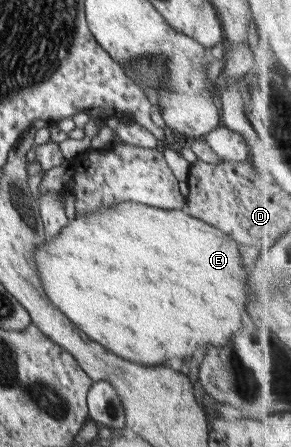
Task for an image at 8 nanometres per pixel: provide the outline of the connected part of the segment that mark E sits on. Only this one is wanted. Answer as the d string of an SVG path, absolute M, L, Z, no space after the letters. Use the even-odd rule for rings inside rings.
M122 201L112 207L102 207L90 213L76 213L75 218L68 220L68 224L56 237L48 236L48 241L38 245L34 260L40 273L42 286L50 300L65 313L74 325L83 330L89 339L105 346L108 351L125 360L143 365L163 365L164 362L173 358L192 358L195 347L199 345L203 347L227 345L231 337L243 327L241 313L245 313L247 309L247 299L251 295L251 289L247 285L247 271L241 265L239 251L239 246L236 241L233 241L233 236L221 233L213 225L189 215L183 209L159 209L134 201Z

